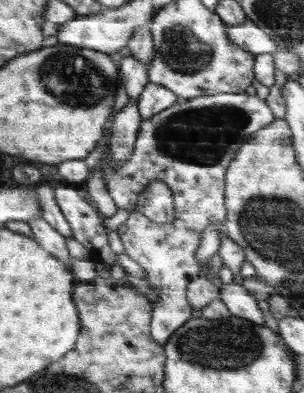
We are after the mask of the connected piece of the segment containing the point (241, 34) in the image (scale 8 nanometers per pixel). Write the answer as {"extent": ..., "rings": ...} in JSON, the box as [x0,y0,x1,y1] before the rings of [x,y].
{"extent":[227,20,277,53],"rings":[[[246,20],[237,26],[227,25],[227,35],[235,45],[251,53],[272,53],[277,51],[277,43],[268,37],[254,22]]]}

